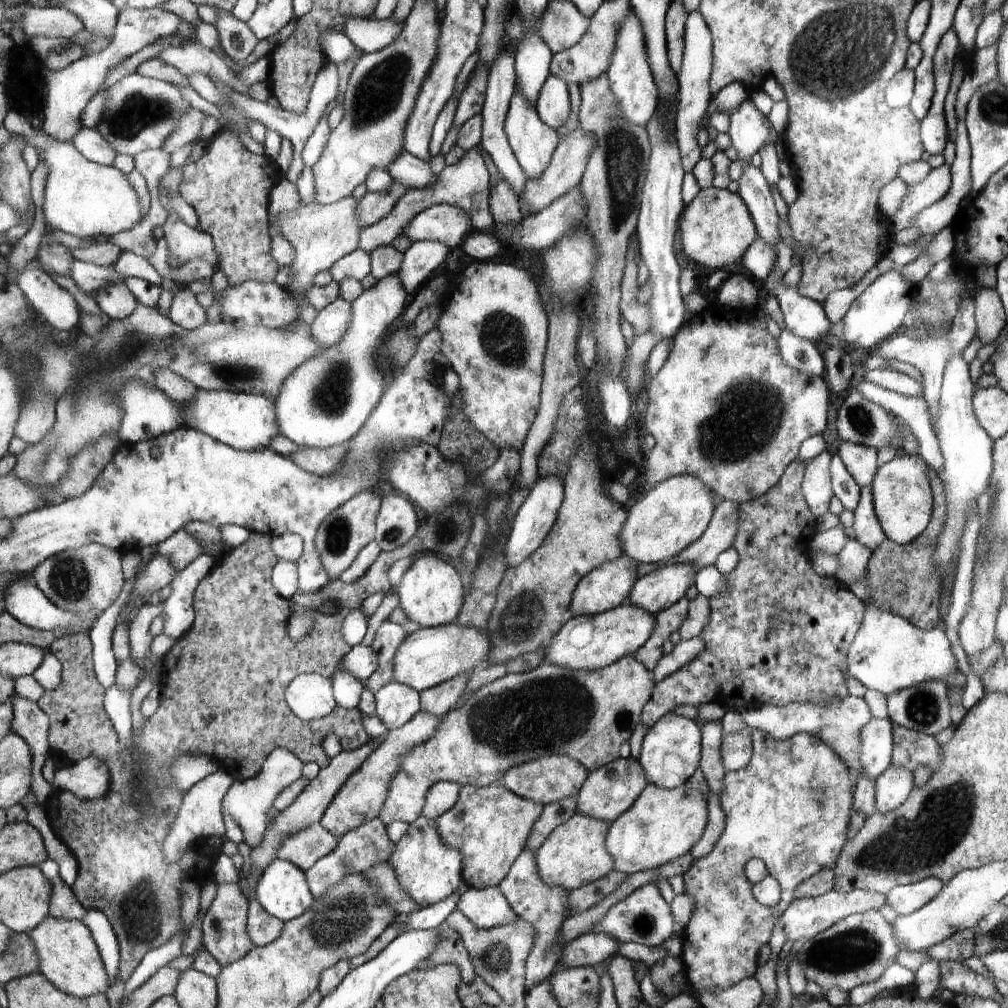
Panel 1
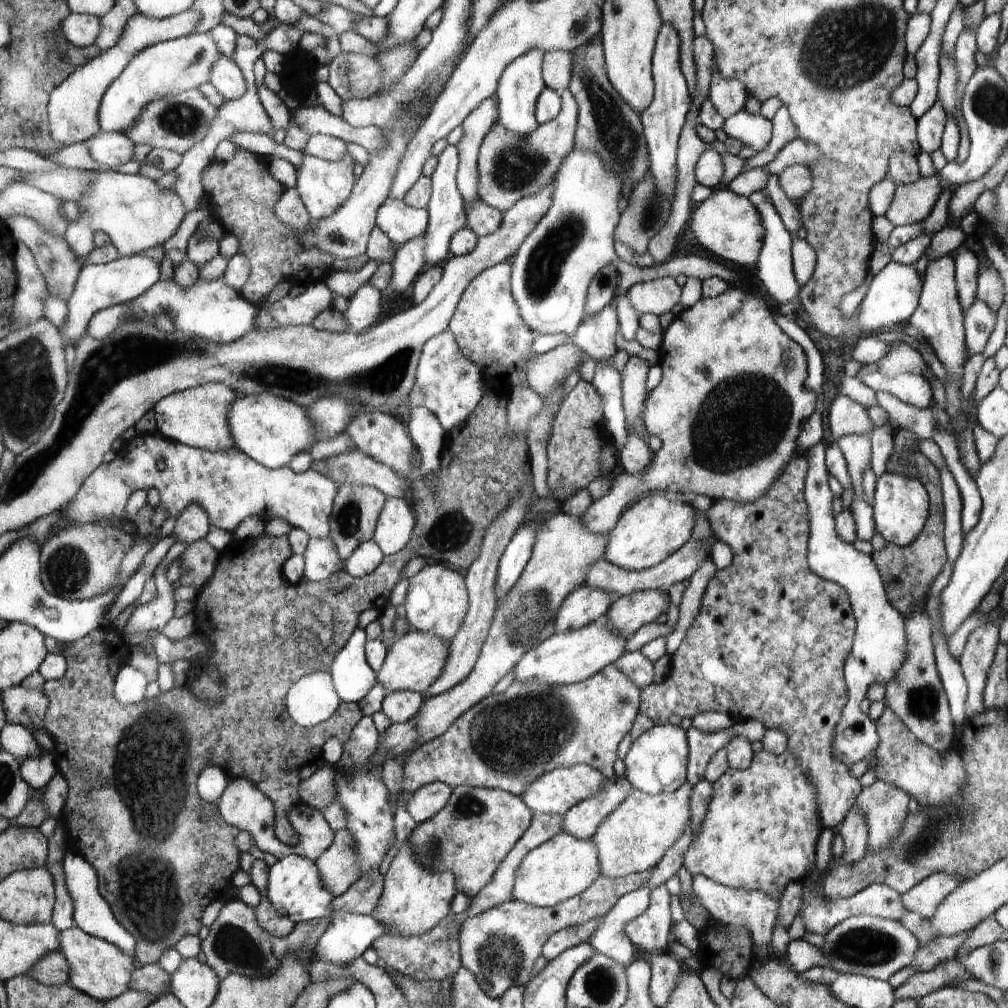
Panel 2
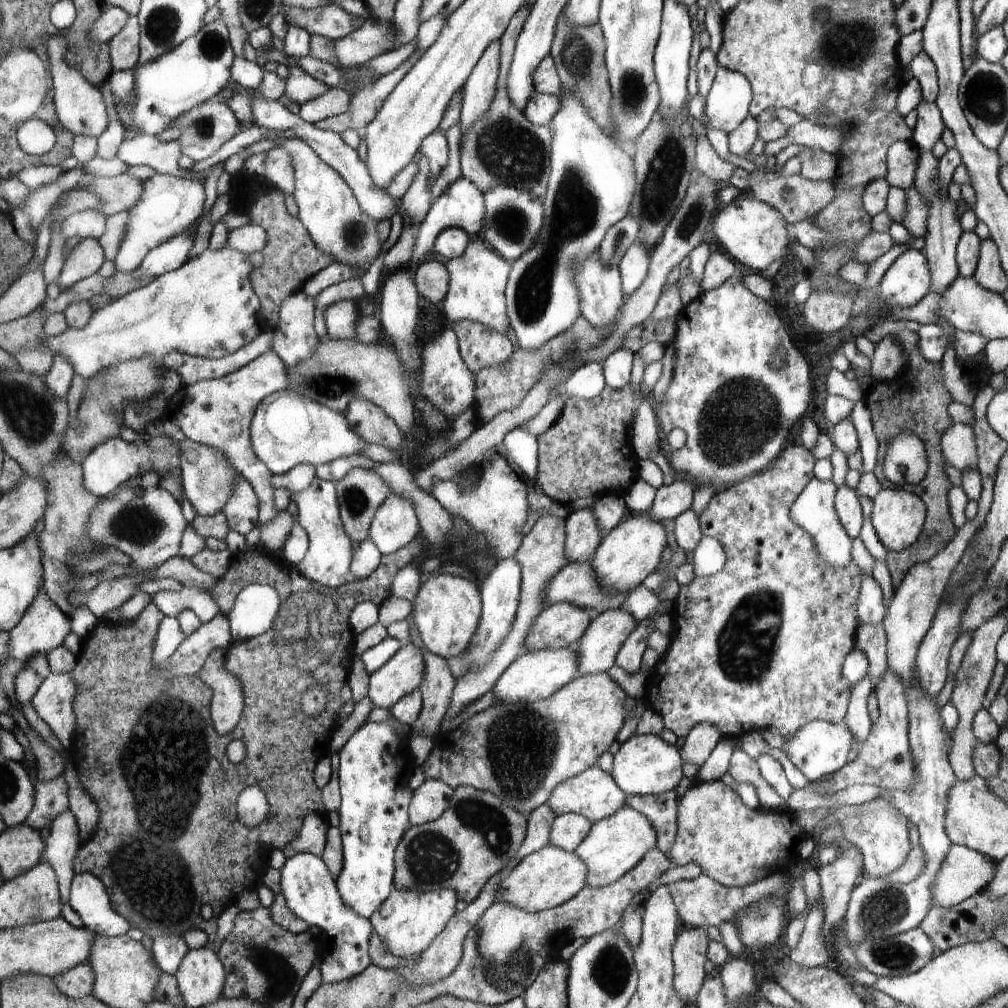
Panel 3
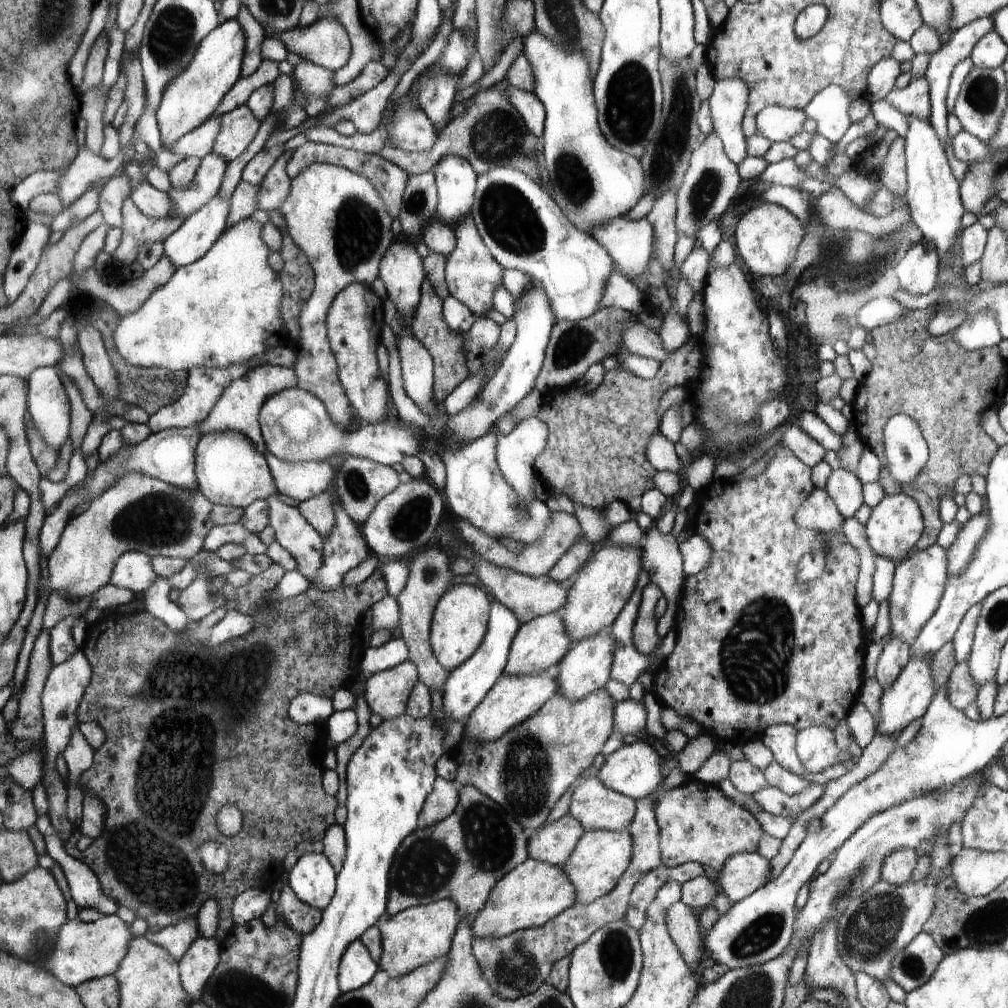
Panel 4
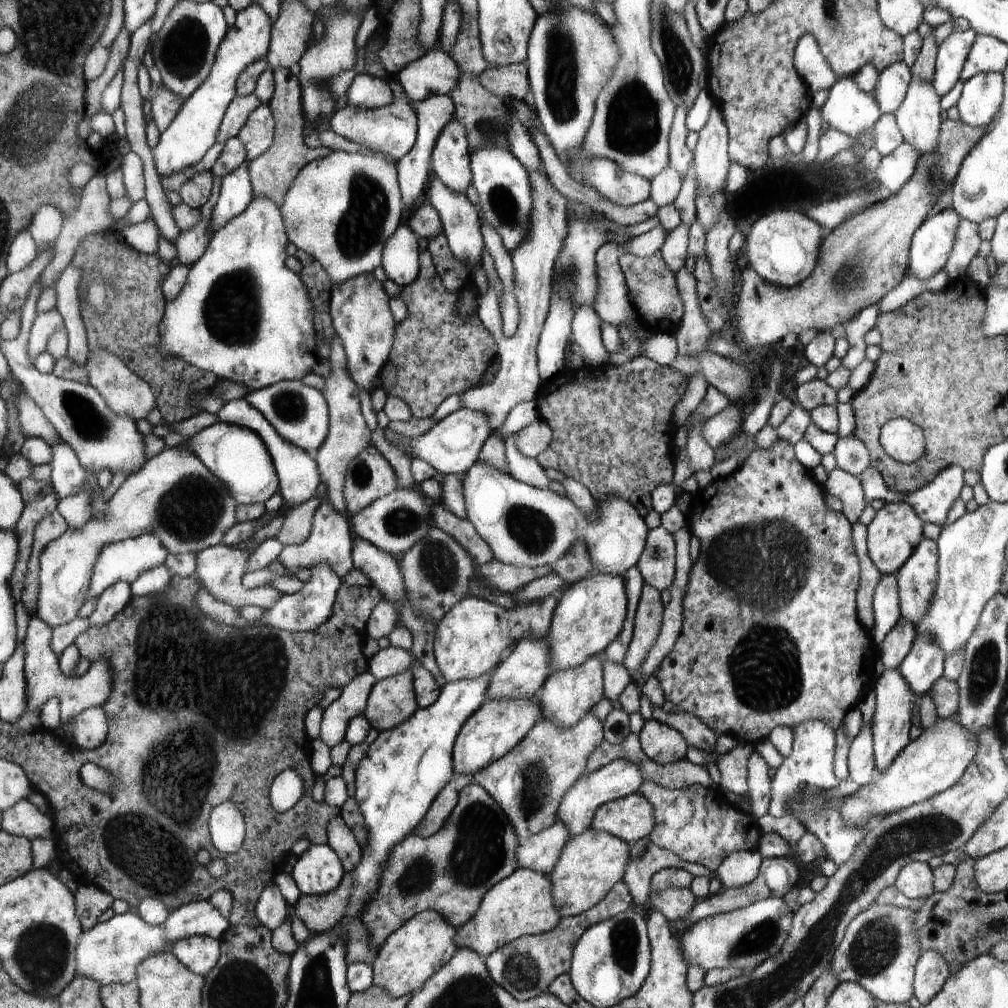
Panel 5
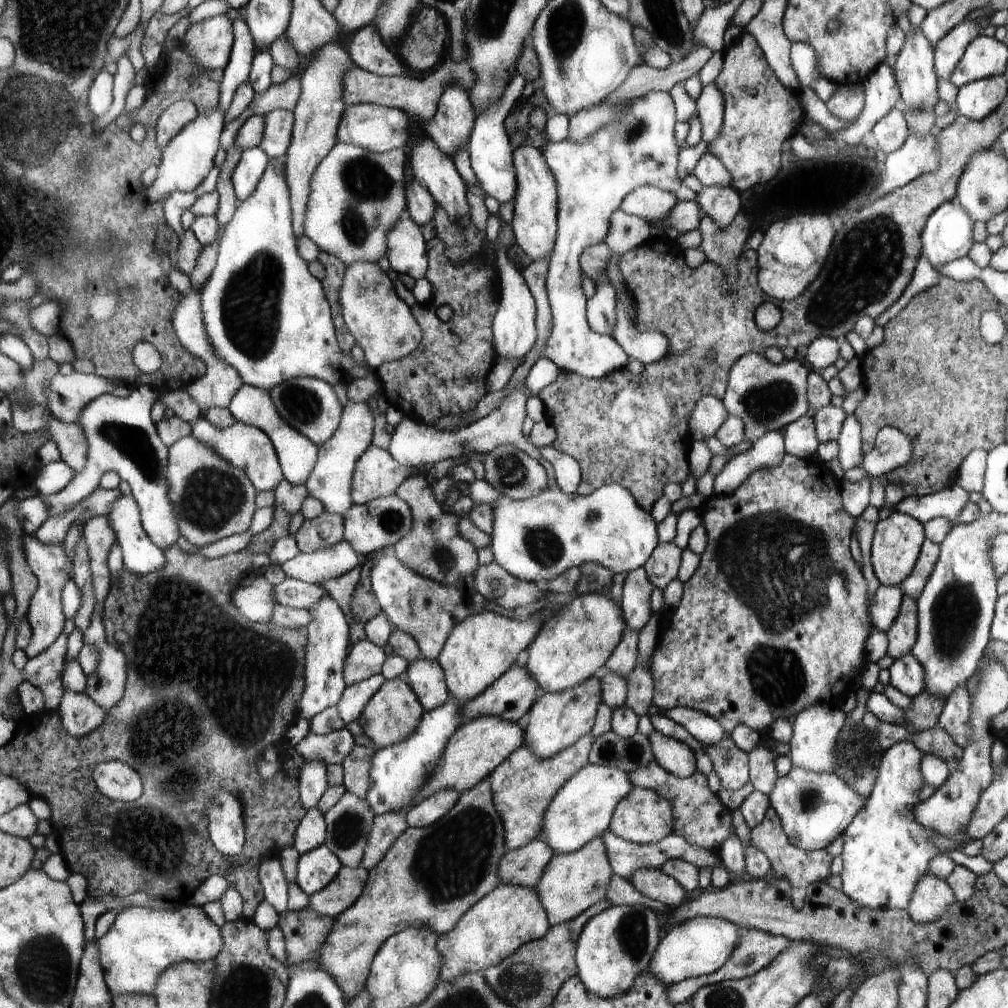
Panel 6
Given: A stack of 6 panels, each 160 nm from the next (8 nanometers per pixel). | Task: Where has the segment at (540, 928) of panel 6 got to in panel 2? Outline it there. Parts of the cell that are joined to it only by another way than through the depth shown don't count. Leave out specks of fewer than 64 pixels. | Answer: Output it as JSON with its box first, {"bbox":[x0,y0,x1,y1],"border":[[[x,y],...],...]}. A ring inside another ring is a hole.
{"bbox":[512,831,600,907],"border":[[[560,831],[555,837],[530,851],[518,867],[512,889],[512,899],[537,907],[553,907],[584,893],[600,876],[597,847]]]}

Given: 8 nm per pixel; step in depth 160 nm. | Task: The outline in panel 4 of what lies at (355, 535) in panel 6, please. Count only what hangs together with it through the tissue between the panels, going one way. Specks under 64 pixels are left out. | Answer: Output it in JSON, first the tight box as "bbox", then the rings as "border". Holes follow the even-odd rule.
{"bbox":[360,475,444,561],"border":[[[425,475],[398,485],[392,493],[381,498],[364,526],[360,527],[374,556],[380,561],[388,558],[403,560],[412,555],[413,550],[432,544],[444,514],[442,497],[441,492]]]}

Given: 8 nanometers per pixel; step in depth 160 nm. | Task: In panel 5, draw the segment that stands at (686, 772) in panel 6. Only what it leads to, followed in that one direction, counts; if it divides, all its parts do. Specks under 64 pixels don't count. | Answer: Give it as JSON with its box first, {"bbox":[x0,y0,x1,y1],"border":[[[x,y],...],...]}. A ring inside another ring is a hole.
{"bbox":[639,719,689,765],"border":[[[656,719],[644,721],[639,741],[648,758],[658,764],[671,765],[687,758],[689,746],[685,738],[675,728]]]}

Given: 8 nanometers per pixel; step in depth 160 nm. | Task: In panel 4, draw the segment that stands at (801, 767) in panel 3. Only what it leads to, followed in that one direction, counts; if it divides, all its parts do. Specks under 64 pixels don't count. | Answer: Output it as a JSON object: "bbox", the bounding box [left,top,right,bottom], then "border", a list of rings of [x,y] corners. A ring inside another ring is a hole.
{"bbox":[796,725,847,773],"border":[[[824,725],[800,729],[796,739],[796,750],[800,762],[808,773],[821,773],[847,756],[841,754],[835,744],[833,731]]]}

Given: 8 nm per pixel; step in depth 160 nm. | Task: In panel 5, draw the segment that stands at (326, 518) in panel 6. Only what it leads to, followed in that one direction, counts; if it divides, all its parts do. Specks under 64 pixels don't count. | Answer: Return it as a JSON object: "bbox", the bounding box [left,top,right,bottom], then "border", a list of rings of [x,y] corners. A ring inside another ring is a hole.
{"bbox":[275,496,321,545],"border":[[[317,496],[295,506],[286,516],[275,538],[284,545],[301,545],[309,537],[315,510],[321,504]]]}

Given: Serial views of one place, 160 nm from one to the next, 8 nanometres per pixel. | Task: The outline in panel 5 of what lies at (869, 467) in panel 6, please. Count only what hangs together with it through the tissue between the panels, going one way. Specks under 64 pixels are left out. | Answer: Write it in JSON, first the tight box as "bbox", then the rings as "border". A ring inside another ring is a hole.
{"bbox":[833,418,925,477],"border":[[[905,418],[889,421],[881,429],[880,440],[886,454],[904,465],[913,465],[925,449],[922,429]],[[853,434],[846,438],[838,438],[833,452],[837,467],[855,477],[871,465],[868,449],[862,444],[862,440]]]}

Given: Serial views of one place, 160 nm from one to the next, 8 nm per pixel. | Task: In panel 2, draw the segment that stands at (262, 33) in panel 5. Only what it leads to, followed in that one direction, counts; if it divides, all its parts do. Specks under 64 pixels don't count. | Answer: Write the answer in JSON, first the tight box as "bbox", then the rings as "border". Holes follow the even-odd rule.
{"bbox":[101,30,223,132],"border":[[[212,30],[199,34],[188,35],[171,41],[158,43],[153,47],[139,52],[135,59],[130,62],[129,67],[113,82],[108,89],[104,102],[101,106],[101,125],[104,131],[127,132],[133,131],[141,122],[145,111],[153,102],[170,95],[178,95],[192,89],[200,89],[203,84],[211,83],[213,80],[213,67],[221,60],[223,52],[220,50]]]}

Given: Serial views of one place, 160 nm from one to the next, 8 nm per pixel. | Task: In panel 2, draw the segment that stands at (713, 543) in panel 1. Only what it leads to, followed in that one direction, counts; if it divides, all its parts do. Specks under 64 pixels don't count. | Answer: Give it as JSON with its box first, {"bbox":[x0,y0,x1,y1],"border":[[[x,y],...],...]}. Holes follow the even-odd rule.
{"bbox":[582,534,718,601],"border":[[[714,534],[710,543],[700,544],[688,540],[676,553],[662,561],[660,565],[641,571],[624,570],[622,567],[609,563],[605,557],[602,557],[589,564],[589,569],[586,569],[585,582],[582,585],[588,585],[590,588],[609,593],[613,601],[636,591],[668,590],[673,584],[686,580],[697,569],[699,562],[709,557],[714,541],[718,541]]]}

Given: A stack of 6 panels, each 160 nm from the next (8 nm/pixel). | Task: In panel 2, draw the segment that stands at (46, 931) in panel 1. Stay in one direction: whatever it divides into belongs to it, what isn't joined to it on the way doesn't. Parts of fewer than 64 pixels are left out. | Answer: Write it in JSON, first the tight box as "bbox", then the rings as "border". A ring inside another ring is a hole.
{"bbox":[61,925,139,1001],"border":[[[78,925],[62,931],[61,939],[64,948],[62,951],[73,966],[70,984],[98,1000],[105,1001],[113,1001],[132,989],[133,974],[139,965],[137,956],[135,959],[133,954],[127,953],[121,946],[95,937]]]}

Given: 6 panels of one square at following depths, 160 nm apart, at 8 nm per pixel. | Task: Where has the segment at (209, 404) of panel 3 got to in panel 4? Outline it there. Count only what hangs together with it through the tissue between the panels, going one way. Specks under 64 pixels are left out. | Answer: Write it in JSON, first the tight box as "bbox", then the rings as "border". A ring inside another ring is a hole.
{"bbox":[203,365,323,588],"border":[[[260,365],[250,368],[242,380],[237,380],[228,388],[218,406],[212,414],[203,422],[203,436],[214,431],[240,431],[245,434],[255,445],[257,451],[265,456],[267,446],[259,427],[259,412],[264,401],[276,391],[296,388],[297,376],[292,368],[278,365]],[[277,495],[269,497],[268,506],[268,525],[271,526],[274,540],[280,543],[290,552],[296,560],[297,569],[309,580],[309,588],[316,587],[314,581],[323,567],[323,538],[318,534],[314,527],[302,516],[300,509],[295,506],[286,505],[278,500]]]}

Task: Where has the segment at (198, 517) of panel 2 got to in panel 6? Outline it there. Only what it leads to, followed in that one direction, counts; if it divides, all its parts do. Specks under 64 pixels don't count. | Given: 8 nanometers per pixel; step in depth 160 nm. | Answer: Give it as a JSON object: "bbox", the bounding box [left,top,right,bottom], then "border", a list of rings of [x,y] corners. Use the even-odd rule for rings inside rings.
{"bbox":[193,417,285,492],"border":[[[202,417],[193,425],[193,435],[211,444],[232,464],[243,468],[257,492],[273,491],[285,479],[270,438],[255,426],[238,421],[231,427],[220,430],[208,418]]]}

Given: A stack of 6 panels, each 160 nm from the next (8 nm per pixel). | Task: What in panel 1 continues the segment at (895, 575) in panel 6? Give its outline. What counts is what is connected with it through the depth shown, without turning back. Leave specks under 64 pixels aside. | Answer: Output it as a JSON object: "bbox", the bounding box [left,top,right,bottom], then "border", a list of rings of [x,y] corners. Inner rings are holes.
{"bbox":[871,451,933,545],"border":[[[899,451],[893,460],[878,467],[871,482],[873,503],[885,538],[909,545],[928,528],[933,514],[933,487],[929,465],[919,454]]]}

